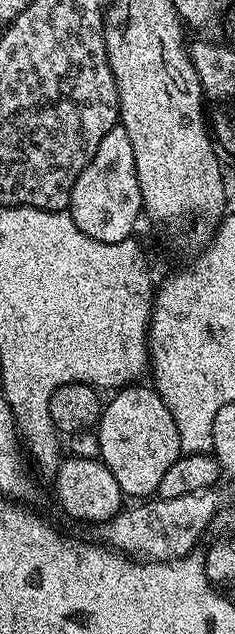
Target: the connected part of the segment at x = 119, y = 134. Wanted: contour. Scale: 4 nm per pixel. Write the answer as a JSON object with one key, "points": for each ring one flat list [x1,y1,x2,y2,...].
{"points":[[116,125,101,137,97,153,85,165,71,190,69,214,71,220,93,241,116,243,132,238,135,222,143,211,143,198,137,185,137,173,133,161,133,145,129,142,129,133,122,125]]}

